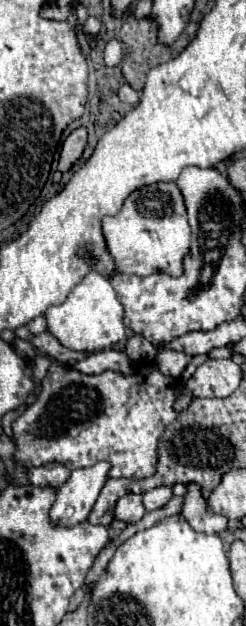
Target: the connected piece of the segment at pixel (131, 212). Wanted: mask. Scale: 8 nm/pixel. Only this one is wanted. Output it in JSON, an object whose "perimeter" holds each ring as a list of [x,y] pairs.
{"perimeter":[[[174,182],[142,186],[132,192],[116,216],[102,220],[102,232],[118,272],[138,276],[150,276],[154,272],[178,276],[182,272],[182,258],[190,248],[190,226],[182,192]]]}

